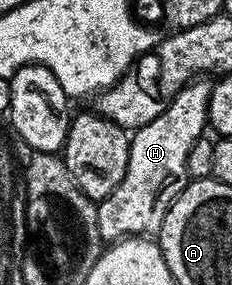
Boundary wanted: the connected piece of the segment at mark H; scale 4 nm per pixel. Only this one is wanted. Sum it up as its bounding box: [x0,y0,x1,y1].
[97,77,212,245]

